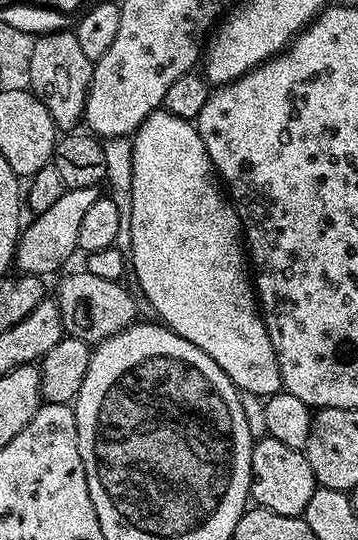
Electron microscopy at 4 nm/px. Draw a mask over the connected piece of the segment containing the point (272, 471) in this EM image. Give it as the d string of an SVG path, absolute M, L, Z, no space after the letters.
M268 434L262 437L254 443L251 454L252 499L262 508L275 510L275 514L301 516L307 502L311 502L311 494L319 487L311 462L307 462L302 449L283 446L283 442Z

